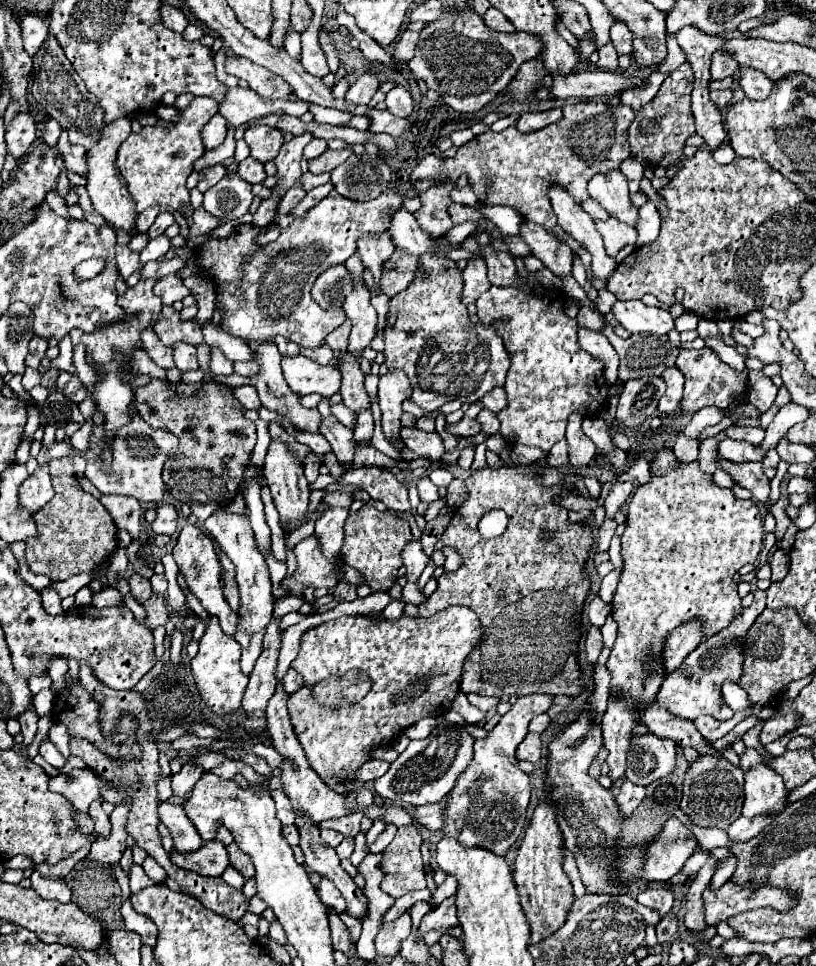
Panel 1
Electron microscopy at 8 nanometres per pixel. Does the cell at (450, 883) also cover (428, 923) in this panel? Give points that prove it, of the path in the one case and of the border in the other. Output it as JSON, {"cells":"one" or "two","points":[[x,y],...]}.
{"cells":"two","points":[[436,906],[439,906],[444,900],[446,900],[446,898],[456,895]]}

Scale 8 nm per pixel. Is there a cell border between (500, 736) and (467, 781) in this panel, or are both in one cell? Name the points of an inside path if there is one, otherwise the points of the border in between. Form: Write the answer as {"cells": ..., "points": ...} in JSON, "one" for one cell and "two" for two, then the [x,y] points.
{"cells":"one","points":[[487,761]]}

